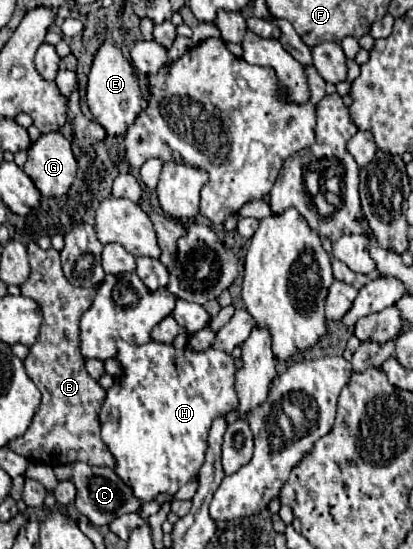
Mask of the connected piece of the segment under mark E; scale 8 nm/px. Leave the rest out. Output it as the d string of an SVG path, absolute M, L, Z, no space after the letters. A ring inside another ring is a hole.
M106 40L94 54L86 84L86 104L94 116L94 122L98 122L110 136L124 136L144 106L136 70L122 48L118 48L112 40Z

